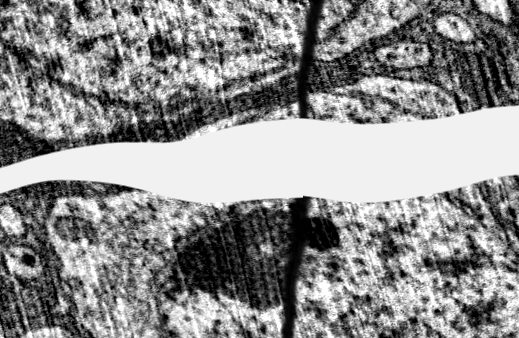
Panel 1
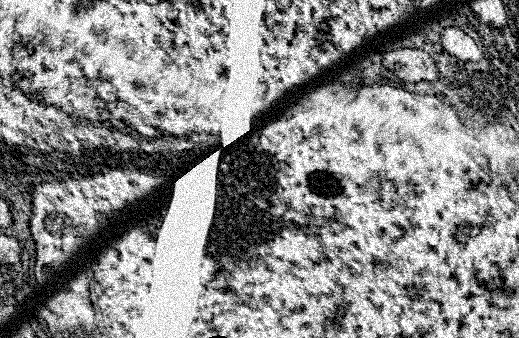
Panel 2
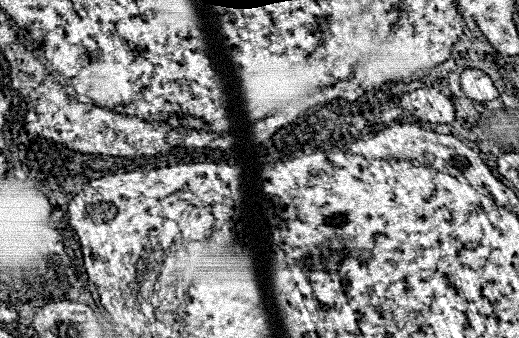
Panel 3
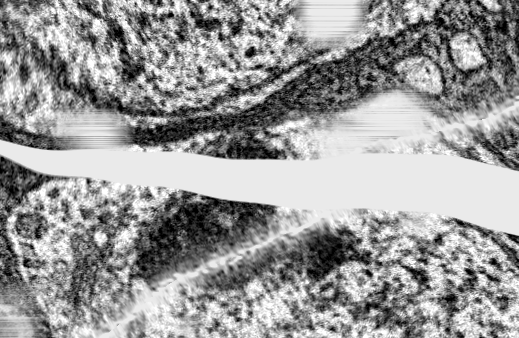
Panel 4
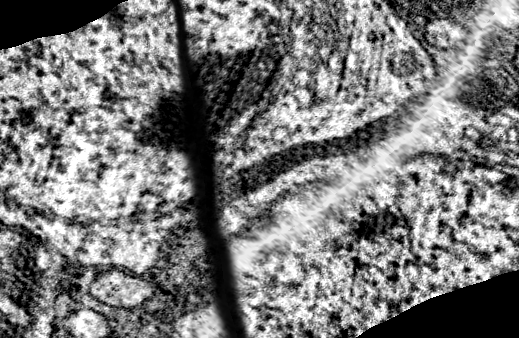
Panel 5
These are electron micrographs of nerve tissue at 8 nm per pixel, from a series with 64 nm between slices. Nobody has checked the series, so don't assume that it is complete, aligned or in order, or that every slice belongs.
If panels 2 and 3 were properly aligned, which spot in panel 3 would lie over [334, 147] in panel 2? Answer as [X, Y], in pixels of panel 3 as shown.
[344, 182]

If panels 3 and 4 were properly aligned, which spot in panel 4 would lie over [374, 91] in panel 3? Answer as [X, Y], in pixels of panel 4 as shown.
[362, 55]

